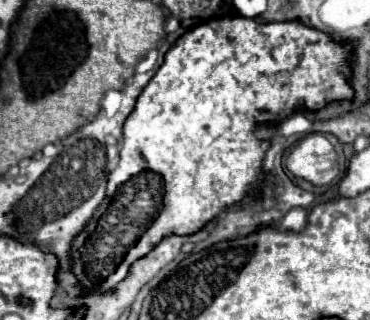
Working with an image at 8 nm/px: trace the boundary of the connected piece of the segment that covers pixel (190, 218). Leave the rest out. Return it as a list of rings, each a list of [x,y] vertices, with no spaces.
[[[219,18],[219,20],[211,20],[207,24],[201,24],[197,28],[193,28],[191,32],[183,34],[177,44],[165,54],[165,62],[163,66],[157,70],[157,76],[143,88],[143,92],[137,98],[135,110],[129,114],[129,118],[125,120],[123,126],[123,146],[119,152],[119,164],[117,168],[109,174],[107,178],[107,192],[105,192],[105,200],[109,202],[105,214],[101,214],[101,218],[97,220],[93,230],[83,230],[79,236],[73,238],[73,250],[77,250],[77,246],[81,246],[83,252],[83,260],[85,260],[85,276],[89,278],[89,282],[93,286],[99,284],[101,290],[115,290],[117,284],[127,278],[133,262],[137,262],[139,258],[145,258],[161,240],[169,238],[171,234],[175,236],[187,236],[187,234],[195,234],[199,230],[203,230],[211,220],[215,220],[223,210],[237,206],[245,200],[245,196],[251,196],[253,200],[261,202],[265,200],[265,188],[275,188],[275,182],[269,180],[269,174],[263,170],[263,158],[271,146],[269,140],[257,140],[257,128],[263,122],[271,122],[271,124],[281,124],[283,120],[291,118],[297,110],[321,110],[331,102],[351,102],[353,100],[353,86],[351,86],[351,58],[353,58],[353,44],[351,42],[335,42],[329,34],[305,26],[301,20],[289,20],[289,22],[259,22],[259,20],[249,20],[249,18]]]

